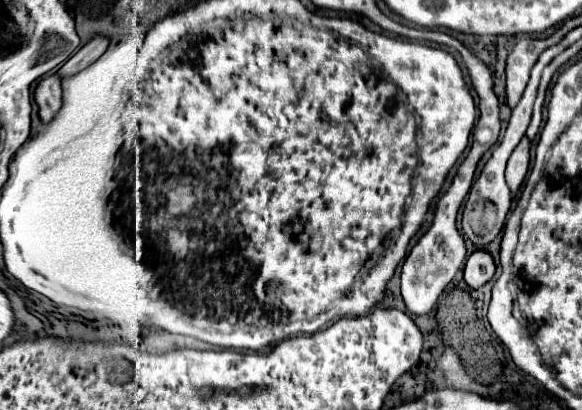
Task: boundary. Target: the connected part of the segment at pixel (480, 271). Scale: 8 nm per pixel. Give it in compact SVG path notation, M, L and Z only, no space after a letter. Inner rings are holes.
M477 250L477 252L473 252L467 258L465 268L463 268L463 274L465 274L463 278L469 284L469 288L477 290L487 280L493 278L493 274L495 274L495 262L493 262L493 258L485 250Z

